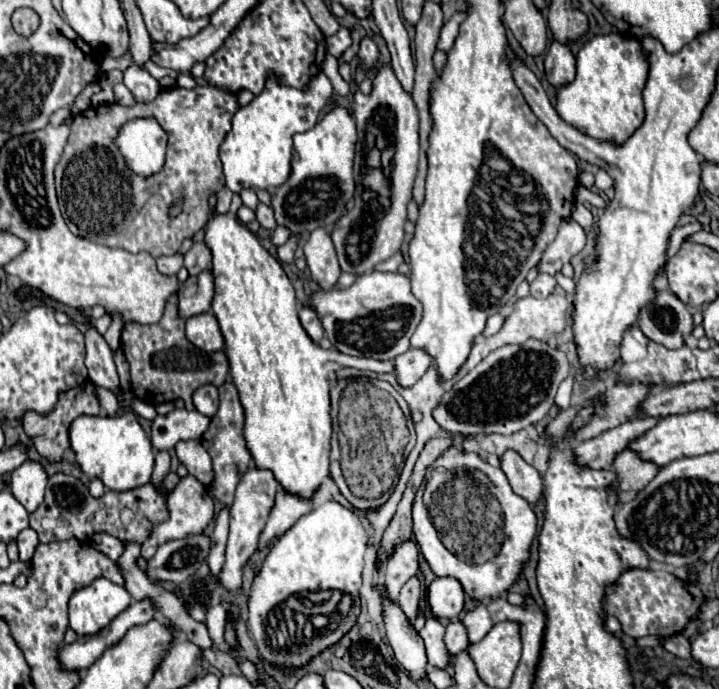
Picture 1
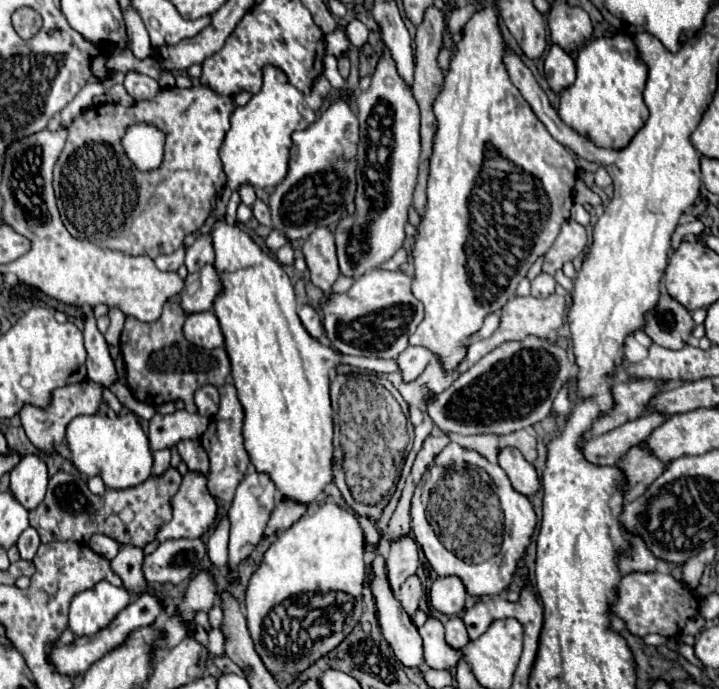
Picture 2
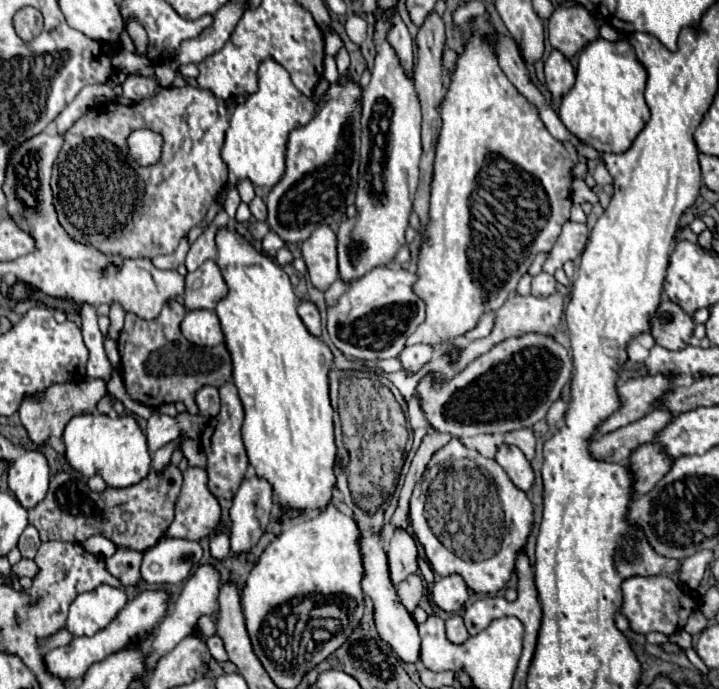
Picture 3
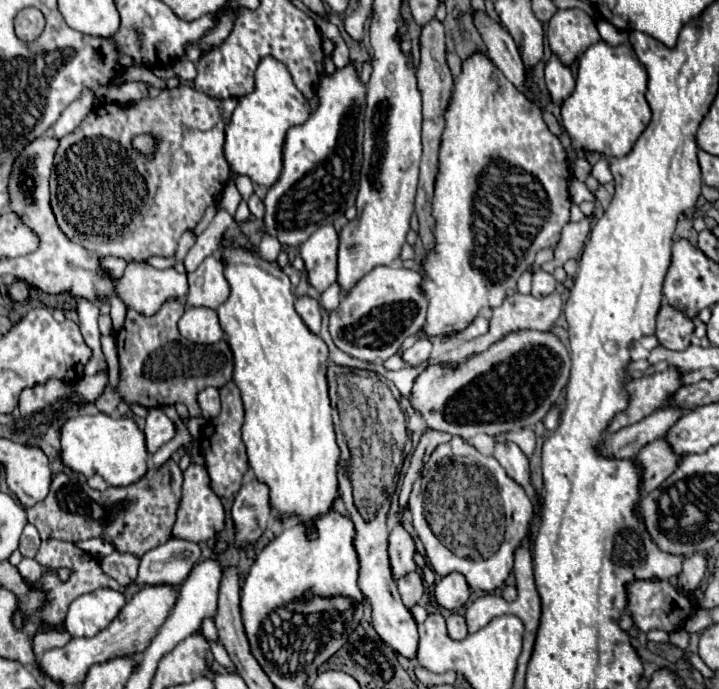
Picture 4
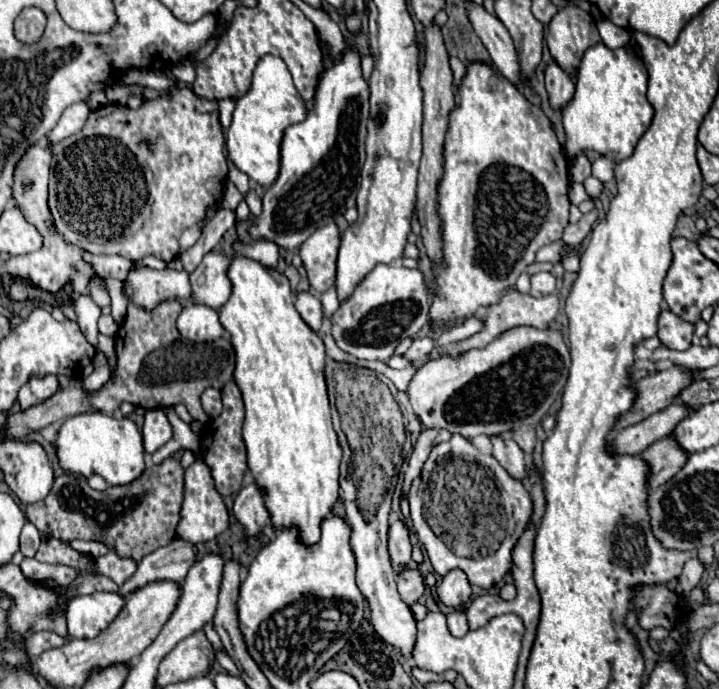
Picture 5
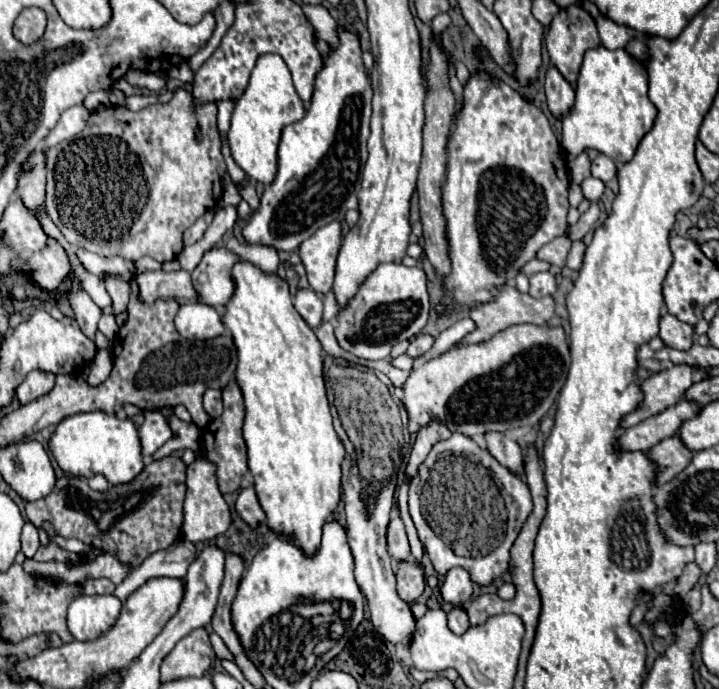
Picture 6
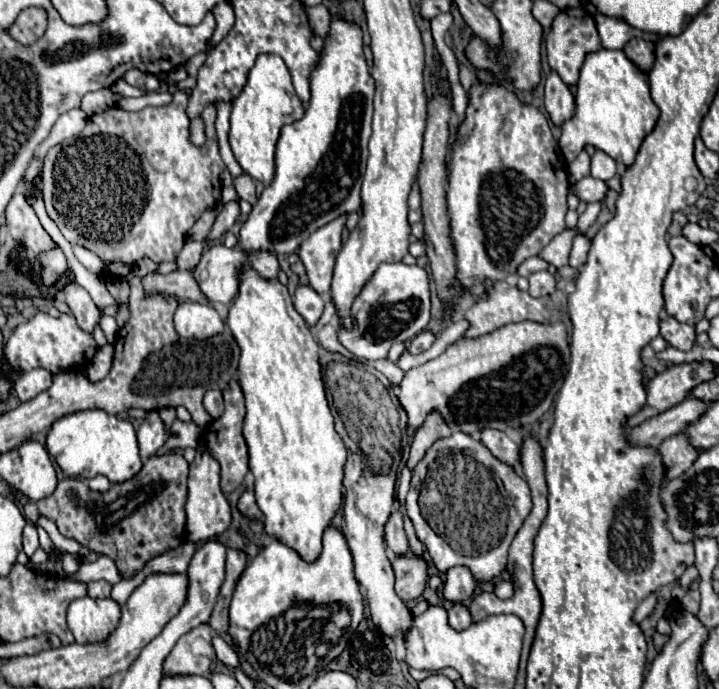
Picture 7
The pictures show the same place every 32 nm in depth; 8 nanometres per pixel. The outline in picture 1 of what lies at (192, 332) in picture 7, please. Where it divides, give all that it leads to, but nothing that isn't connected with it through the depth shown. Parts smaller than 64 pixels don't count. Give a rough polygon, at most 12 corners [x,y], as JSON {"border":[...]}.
{"border":[[212,312],[190,316],[186,336],[206,352],[224,348]]}

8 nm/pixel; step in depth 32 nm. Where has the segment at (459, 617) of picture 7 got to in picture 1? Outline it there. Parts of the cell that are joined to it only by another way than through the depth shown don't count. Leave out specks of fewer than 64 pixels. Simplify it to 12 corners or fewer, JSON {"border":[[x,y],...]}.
{"border":[[458,618],[448,622],[444,642],[452,654],[468,646]]}

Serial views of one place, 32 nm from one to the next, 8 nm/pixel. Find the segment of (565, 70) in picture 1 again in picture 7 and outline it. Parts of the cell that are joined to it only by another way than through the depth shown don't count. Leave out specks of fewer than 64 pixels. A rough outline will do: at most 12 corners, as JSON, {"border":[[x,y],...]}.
{"border":[[556,72],[546,80],[546,112],[556,126],[574,116],[572,90]]}

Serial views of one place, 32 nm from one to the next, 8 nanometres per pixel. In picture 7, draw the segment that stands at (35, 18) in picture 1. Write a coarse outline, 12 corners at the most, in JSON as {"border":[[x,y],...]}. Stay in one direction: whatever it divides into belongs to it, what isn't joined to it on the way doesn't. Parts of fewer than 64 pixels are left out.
{"border":[[26,8],[8,28],[20,44],[46,32],[44,8]]}

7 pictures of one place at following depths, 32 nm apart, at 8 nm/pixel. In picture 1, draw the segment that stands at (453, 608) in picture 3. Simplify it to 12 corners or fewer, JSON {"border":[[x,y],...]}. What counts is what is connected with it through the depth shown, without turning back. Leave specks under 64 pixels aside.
{"border":[[436,578],[428,588],[434,616],[456,618],[464,588],[456,578]]}

